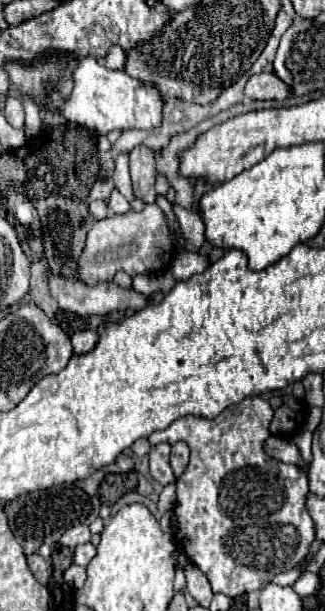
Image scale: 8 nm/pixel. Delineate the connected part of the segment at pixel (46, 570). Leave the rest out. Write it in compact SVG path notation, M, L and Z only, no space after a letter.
M32 554L28 558L28 566L40 584L48 584L48 580L52 576L52 564L48 560L44 560L40 554Z

